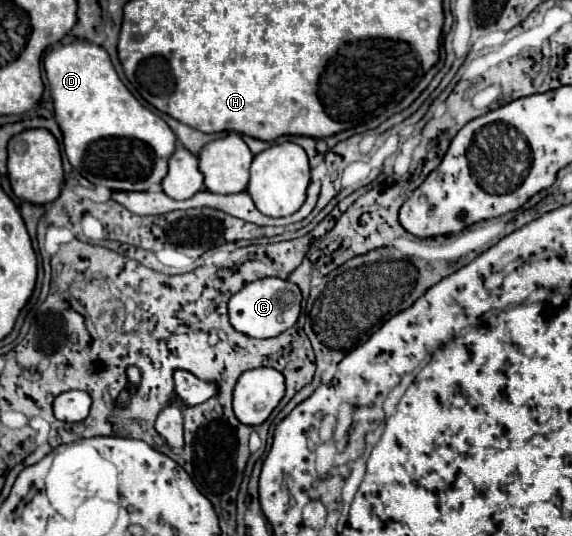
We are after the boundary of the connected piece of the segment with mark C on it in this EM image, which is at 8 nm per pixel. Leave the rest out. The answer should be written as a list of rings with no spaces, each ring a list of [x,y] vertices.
[[[265,277],[265,279],[253,281],[253,283],[247,283],[241,291],[237,291],[229,299],[227,309],[229,309],[229,321],[237,333],[243,333],[243,335],[255,337],[255,339],[277,337],[279,333],[283,333],[285,329],[295,325],[295,321],[299,317],[299,309],[301,309],[301,291],[291,281]]]

